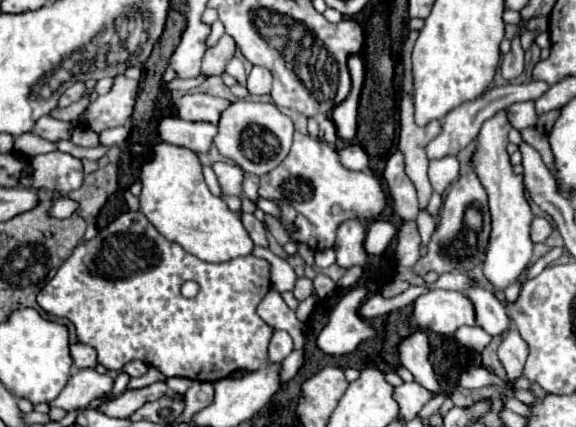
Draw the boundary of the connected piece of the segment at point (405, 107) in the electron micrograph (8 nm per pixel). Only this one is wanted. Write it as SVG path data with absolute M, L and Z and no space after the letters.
M405 94L401 100L401 130L399 130L399 150L405 154L405 170L413 180L419 194L419 210L425 210L433 194L431 182L427 178L429 158L425 154L427 142L431 142L441 132L441 124L417 126L413 120L413 100Z

